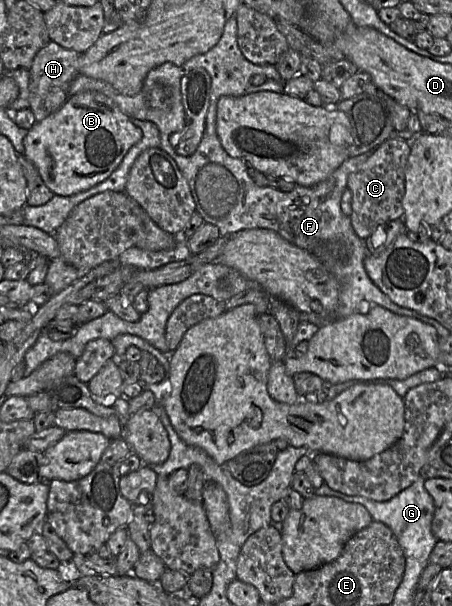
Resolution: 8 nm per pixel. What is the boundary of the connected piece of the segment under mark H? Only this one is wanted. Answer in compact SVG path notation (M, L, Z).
M50 41L35 55L31 67L29 81L29 109L37 122L57 111L69 98L69 87L79 75L79 59L81 54L65 49L54 41Z

